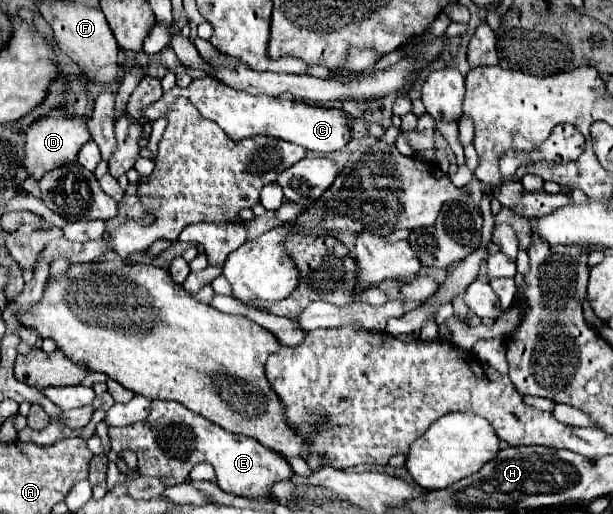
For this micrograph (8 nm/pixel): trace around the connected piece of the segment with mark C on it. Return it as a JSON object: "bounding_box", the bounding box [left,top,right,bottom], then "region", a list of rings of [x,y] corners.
{"bounding_box":[142,77,350,153],"region":[[[212,77],[194,79],[186,89],[174,87],[170,91],[166,91],[158,101],[154,101],[154,103],[150,103],[150,107],[142,109],[142,117],[148,119],[150,123],[154,123],[156,119],[160,119],[166,113],[168,105],[178,95],[188,97],[190,103],[200,111],[200,115],[218,123],[222,127],[222,131],[226,131],[226,135],[236,141],[242,141],[246,137],[254,137],[254,135],[268,135],[268,137],[290,141],[290,143],[298,143],[298,145],[302,145],[310,151],[316,151],[316,153],[338,151],[350,141],[348,117],[344,111],[312,107],[302,101],[282,101],[282,99],[270,97],[270,95],[250,95],[246,91],[232,89]]]}

